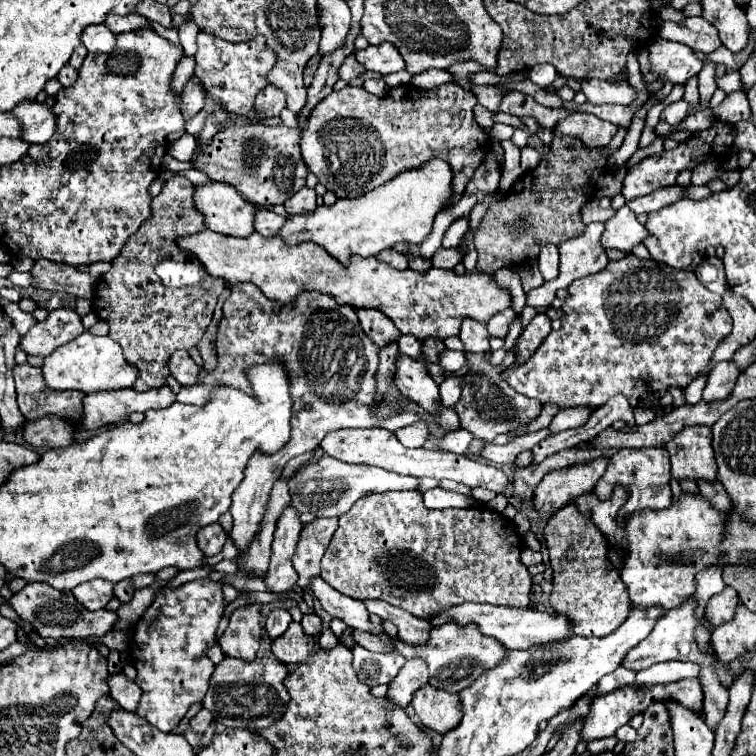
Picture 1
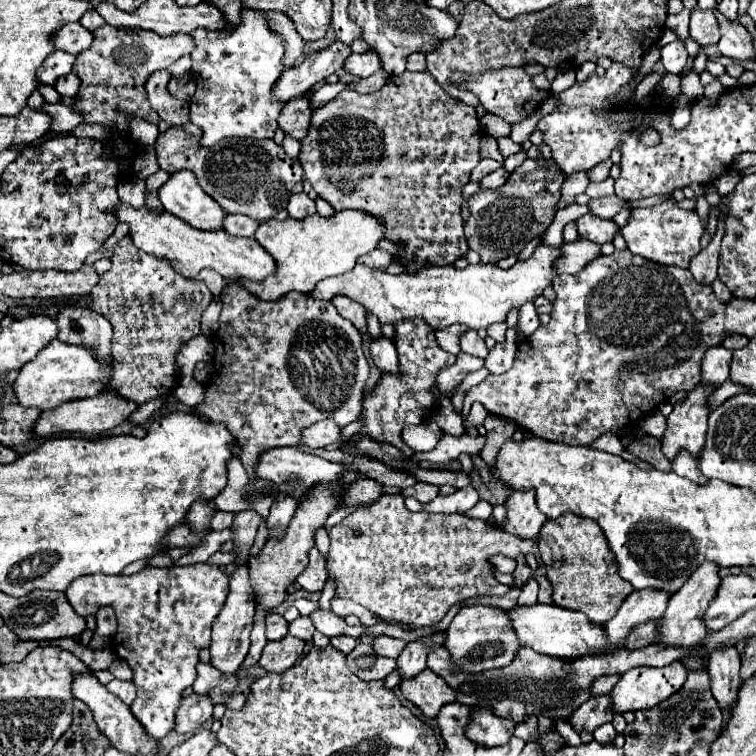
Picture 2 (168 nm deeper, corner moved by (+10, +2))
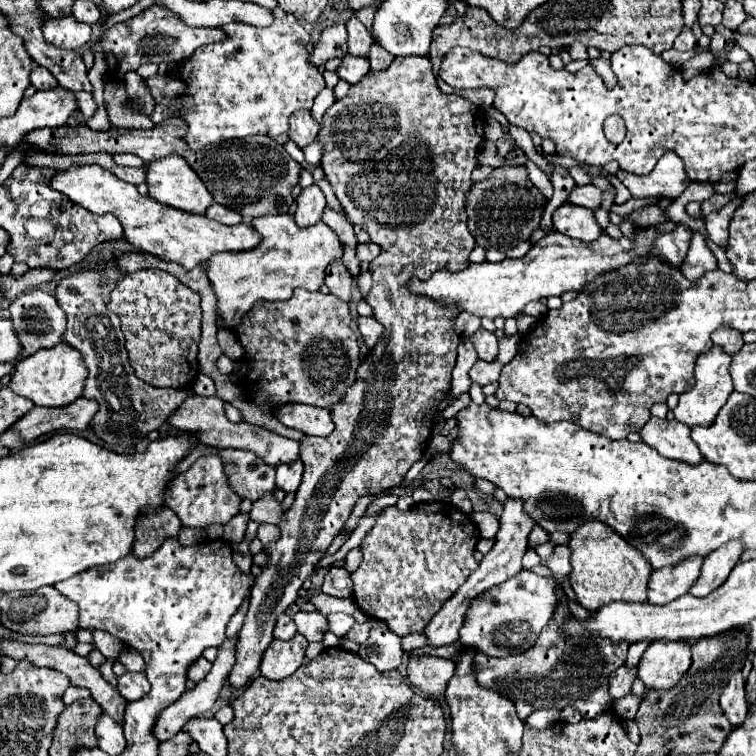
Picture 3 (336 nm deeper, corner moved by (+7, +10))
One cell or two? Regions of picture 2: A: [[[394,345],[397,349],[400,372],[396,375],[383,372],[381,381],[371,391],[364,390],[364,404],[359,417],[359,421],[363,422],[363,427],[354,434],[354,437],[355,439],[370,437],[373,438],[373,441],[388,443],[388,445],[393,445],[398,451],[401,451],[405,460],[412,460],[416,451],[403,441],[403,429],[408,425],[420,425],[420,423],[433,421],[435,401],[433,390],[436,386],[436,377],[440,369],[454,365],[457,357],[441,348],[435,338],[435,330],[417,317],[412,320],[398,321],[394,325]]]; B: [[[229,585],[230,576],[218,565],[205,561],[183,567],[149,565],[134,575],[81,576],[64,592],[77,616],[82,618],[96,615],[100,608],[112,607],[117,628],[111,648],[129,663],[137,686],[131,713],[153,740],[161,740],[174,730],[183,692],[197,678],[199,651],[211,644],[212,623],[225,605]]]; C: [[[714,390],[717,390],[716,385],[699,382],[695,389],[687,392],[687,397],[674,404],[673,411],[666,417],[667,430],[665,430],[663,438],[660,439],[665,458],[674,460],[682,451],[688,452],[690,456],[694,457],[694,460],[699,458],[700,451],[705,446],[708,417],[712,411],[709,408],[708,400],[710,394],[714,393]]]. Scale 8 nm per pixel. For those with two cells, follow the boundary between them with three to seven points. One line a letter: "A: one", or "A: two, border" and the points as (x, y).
A: one
B: one
C: one

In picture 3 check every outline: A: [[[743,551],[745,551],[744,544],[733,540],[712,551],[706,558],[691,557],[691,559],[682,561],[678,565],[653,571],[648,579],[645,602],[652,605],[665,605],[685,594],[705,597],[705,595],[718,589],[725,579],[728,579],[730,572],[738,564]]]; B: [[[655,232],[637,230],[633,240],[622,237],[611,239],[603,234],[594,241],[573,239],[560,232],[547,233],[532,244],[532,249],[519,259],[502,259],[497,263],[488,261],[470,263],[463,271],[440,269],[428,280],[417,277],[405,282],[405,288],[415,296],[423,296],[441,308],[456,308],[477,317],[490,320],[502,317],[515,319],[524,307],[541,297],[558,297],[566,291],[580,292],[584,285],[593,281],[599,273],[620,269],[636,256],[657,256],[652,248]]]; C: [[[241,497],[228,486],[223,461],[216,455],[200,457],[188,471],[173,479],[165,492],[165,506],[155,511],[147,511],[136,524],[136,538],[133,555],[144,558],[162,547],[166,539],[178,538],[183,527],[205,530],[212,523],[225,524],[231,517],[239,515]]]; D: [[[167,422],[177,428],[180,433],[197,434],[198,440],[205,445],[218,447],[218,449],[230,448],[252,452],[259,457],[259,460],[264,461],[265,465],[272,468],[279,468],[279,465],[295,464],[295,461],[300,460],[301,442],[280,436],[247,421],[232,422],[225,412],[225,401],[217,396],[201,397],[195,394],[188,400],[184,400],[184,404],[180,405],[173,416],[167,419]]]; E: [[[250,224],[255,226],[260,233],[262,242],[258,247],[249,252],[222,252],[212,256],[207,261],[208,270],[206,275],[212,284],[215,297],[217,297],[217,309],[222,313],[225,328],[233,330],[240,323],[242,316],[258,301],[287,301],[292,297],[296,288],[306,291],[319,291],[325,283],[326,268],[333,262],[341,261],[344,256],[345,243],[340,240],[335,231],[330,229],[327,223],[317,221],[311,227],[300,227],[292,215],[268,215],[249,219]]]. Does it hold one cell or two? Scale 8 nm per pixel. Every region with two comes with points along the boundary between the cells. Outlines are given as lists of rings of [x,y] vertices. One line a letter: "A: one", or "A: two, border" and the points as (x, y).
A: two, border (704, 558), (700, 565), (698, 576), (689, 587), (687, 593)
B: one
C: two, border (164, 506), (167, 506), (175, 514), (183, 526)
D: one
E: one

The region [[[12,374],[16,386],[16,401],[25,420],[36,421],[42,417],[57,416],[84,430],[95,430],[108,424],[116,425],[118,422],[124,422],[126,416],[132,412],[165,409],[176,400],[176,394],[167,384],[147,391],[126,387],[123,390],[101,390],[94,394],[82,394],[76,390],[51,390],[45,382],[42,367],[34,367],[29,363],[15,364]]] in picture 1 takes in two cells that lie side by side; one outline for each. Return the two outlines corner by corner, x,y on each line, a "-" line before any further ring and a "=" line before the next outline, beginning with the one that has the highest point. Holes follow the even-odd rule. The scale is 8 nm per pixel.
29,363
15,364
12,374
16,386
16,401
25,420
36,421
42,417
57,416
77,426
82,424
84,418
83,400
86,394
76,390
51,390
45,382
42,367
34,367
=
167,384
147,391
126,387
123,390
101,390
86,394
80,428
95,430
108,424
116,425
124,422
132,412
165,409
175,403
175,400
176,394

